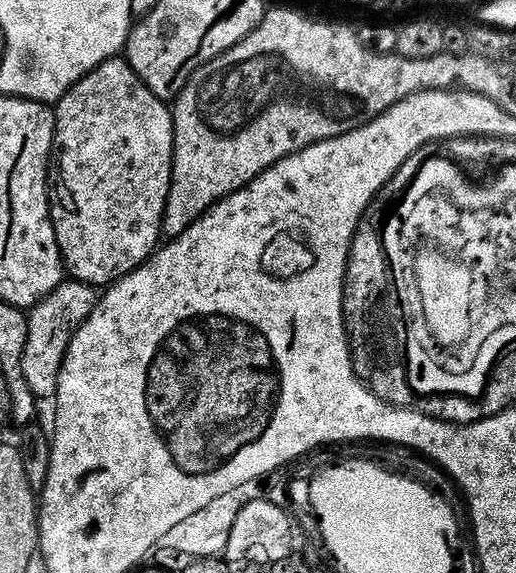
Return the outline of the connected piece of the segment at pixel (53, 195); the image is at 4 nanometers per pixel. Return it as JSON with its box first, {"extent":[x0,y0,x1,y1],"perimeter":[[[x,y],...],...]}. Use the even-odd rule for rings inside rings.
{"extent":[49,57,174,279],"perimeter":[[[121,57],[109,58],[89,71],[70,87],[56,103],[54,115],[54,151],[52,154],[52,181],[49,183],[50,219],[56,232],[58,247],[62,253],[62,265],[71,279],[90,270],[90,226],[98,226],[102,218],[112,218],[114,194],[116,202],[126,214],[163,214],[170,195],[170,174],[174,170],[174,115],[171,107],[157,98],[136,76],[129,62]],[[102,158],[102,162],[114,162],[106,170],[106,186],[94,186],[90,178],[90,162]]]}

